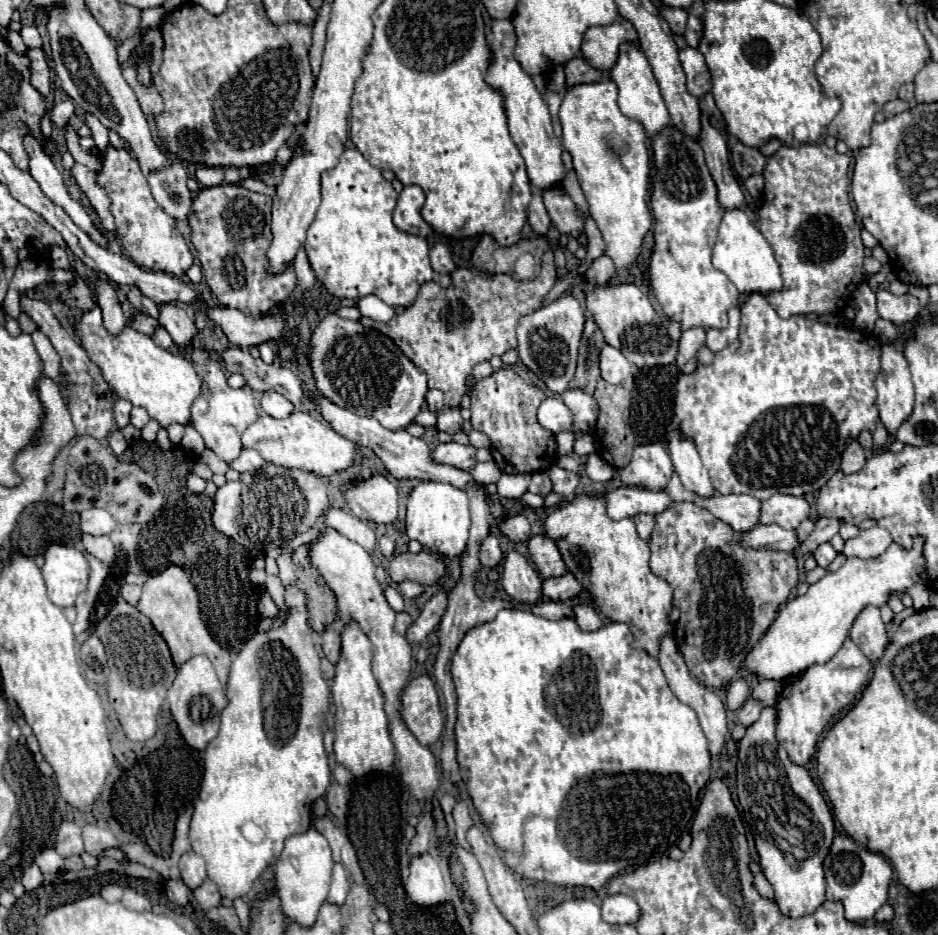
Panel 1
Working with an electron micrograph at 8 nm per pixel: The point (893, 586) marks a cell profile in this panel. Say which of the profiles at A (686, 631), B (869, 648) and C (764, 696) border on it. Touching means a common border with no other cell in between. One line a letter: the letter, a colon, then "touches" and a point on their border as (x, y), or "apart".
A: touches (767, 629)
B: touches (858, 615)
C: touches (771, 679)

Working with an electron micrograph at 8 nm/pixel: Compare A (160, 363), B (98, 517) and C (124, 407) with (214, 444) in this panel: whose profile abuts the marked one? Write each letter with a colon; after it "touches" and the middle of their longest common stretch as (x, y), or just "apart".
A: touches (200, 389)
B: apart
C: apart

